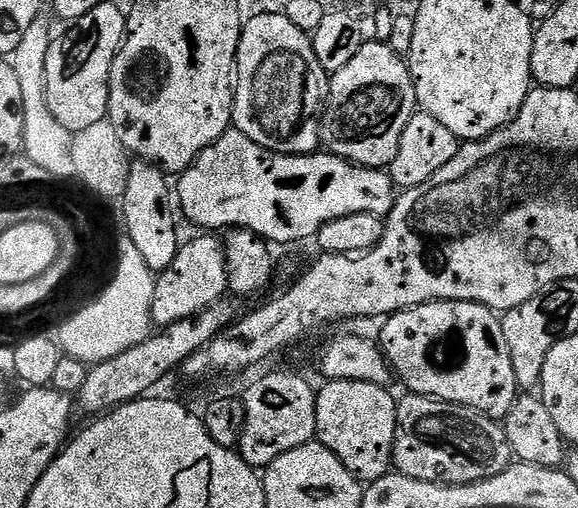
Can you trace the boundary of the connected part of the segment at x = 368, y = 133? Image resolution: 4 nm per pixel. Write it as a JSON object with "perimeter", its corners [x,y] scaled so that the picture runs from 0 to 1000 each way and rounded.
{"perimeter":[[[633,81],[628,96],[614,104],[602,128],[574,142],[569,159],[569,201],[564,203],[562,224],[555,230],[557,283],[574,303],[616,321],[619,329],[671,331],[673,321],[683,317],[683,301],[690,301],[690,270],[697,270],[697,254],[704,254],[704,238],[711,238],[721,217],[721,185],[706,122],[676,98],[671,83]]]}

